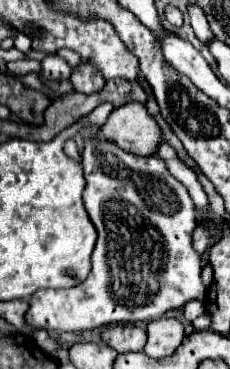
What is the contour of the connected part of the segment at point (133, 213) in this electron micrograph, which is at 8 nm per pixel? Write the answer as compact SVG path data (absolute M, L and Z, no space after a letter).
M97 133L85 139L85 149L81 153L83 173L85 173L85 193L83 203L93 221L99 239L91 255L93 269L89 277L71 289L45 289L31 295L31 309L27 321L33 327L61 329L61 331L85 331L111 323L135 323L153 321L171 309L183 307L187 301L203 301L205 285L201 281L201 257L191 245L191 235L197 225L195 203L189 191L179 183L167 169L165 161L157 155L137 157L123 151L115 143L101 139Z

